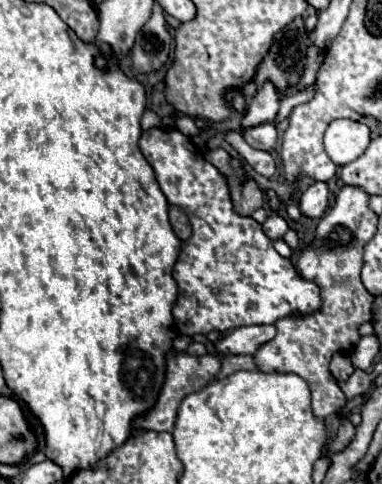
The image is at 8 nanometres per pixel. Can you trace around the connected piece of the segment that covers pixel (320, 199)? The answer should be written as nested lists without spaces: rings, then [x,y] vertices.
[[[325,182],[311,184],[299,200],[299,210],[307,218],[321,218],[327,206],[329,206],[329,188]]]

